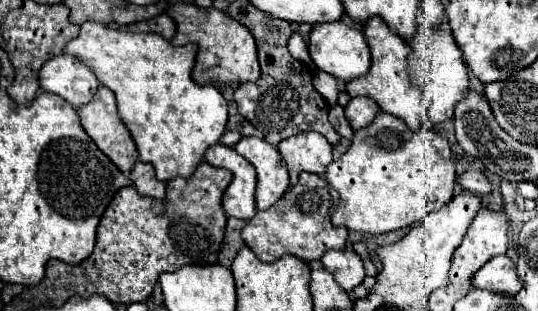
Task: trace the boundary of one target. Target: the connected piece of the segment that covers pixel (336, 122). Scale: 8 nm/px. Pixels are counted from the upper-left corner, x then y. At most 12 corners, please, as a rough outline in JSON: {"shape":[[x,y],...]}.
{"shape":[[340,105],[330,109],[330,123],[344,139],[352,139],[352,129]]}

